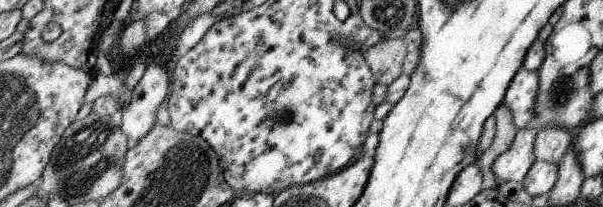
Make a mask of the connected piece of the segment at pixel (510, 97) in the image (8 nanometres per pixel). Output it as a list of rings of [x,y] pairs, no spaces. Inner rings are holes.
[[[522,67],[512,75],[504,93],[503,104],[509,109],[512,123],[519,130],[532,124],[538,75]]]

